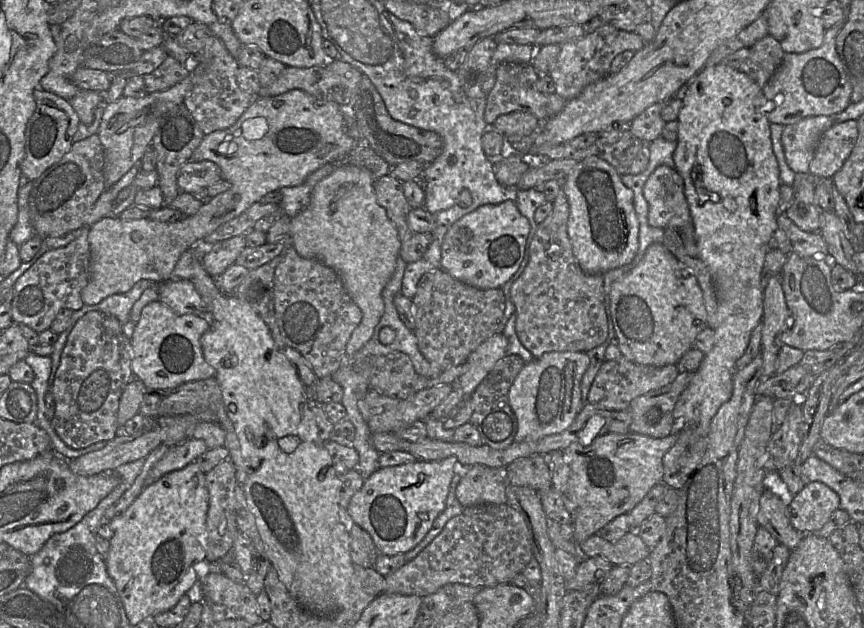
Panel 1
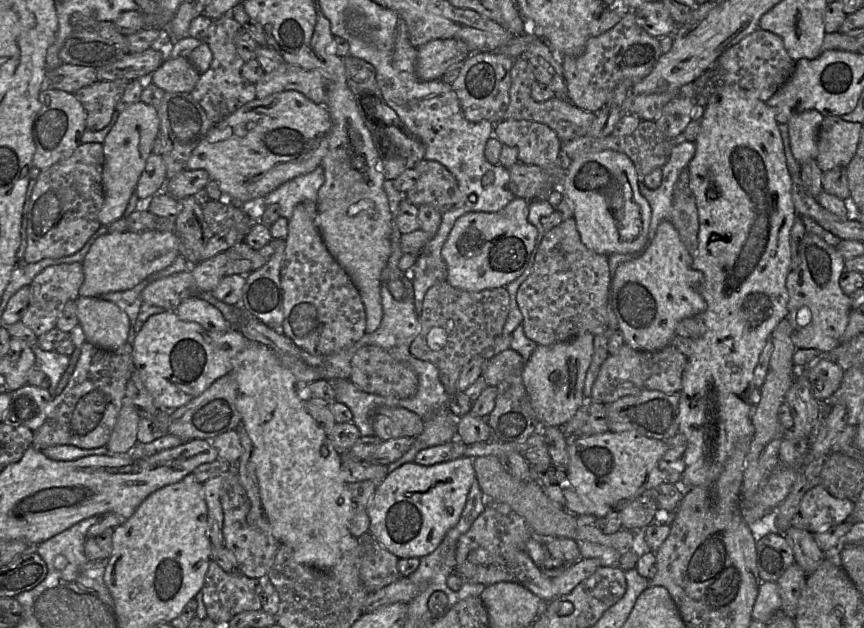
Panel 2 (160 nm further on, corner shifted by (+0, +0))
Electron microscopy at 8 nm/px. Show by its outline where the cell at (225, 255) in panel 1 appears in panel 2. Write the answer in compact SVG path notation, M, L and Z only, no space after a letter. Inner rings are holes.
M226 251L221 252L185 271L156 280L144 288L142 300L175 311L183 300L197 292L213 291L225 276L227 259Z

